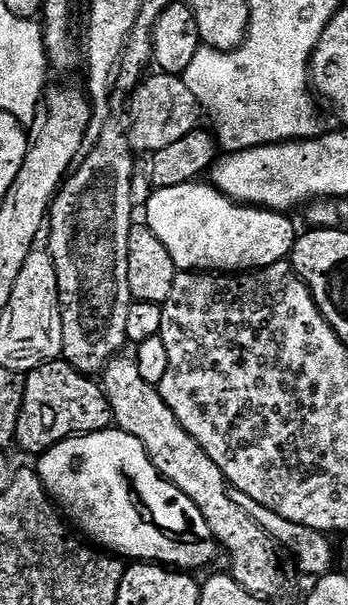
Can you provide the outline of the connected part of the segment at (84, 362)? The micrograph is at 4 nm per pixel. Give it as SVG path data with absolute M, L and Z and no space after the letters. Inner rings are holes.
M110 121L103 129L98 144L61 185L49 209L47 250L55 265L59 281L59 305L63 317L64 362L70 363L82 375L90 377L104 372L110 359L126 346L128 309L135 302L127 285L127 245L133 219L133 158L135 152L129 145L129 136Z

